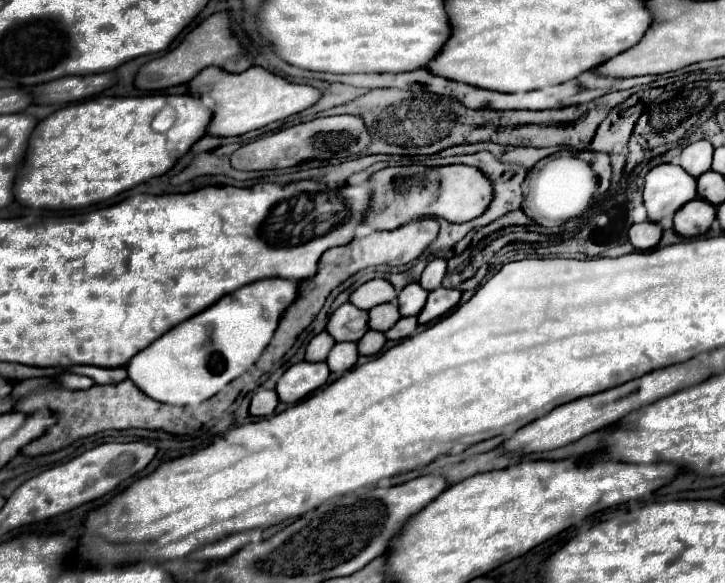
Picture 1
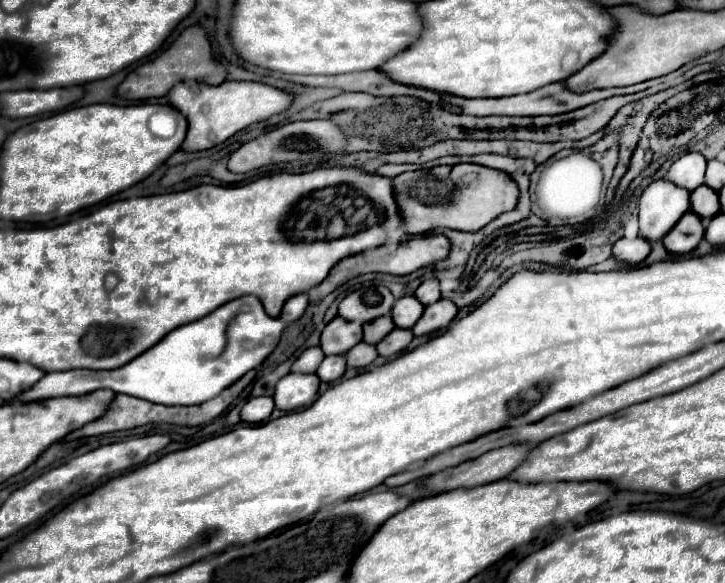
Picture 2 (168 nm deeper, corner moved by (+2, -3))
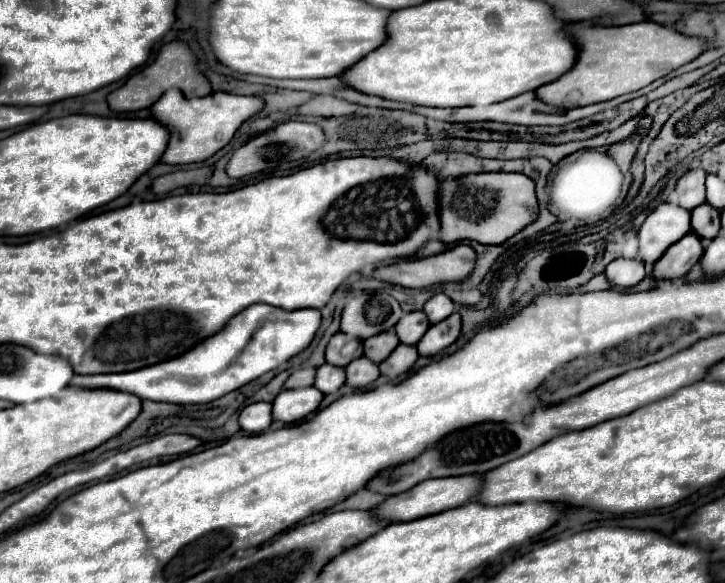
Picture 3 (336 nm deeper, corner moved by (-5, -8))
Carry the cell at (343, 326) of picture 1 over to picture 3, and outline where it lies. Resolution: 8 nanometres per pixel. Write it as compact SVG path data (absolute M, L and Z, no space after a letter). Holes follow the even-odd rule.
M336 333L328 347L326 347L326 361L330 365L338 365L338 367L346 367L350 361L354 361L356 357L360 357L364 353L362 341L356 337L350 337L346 333Z

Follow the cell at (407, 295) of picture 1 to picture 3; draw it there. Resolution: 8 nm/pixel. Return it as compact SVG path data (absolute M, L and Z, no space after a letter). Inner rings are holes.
M412 311L412 313L406 313L396 323L396 333L400 337L400 343L416 345L428 327L430 327L430 321L428 321L426 313L424 311Z

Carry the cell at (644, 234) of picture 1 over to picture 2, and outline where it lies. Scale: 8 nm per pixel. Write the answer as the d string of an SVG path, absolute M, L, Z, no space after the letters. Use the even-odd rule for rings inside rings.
M637 236L635 240L621 238L613 246L613 258L623 264L631 264L631 266L641 264L649 252L651 252L651 244L641 236Z

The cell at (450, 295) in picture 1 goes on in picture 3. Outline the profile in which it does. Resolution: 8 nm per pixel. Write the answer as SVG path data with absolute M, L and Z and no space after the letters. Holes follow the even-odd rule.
M452 313L444 321L430 325L430 329L418 341L416 349L420 355L436 355L448 345L452 345L458 339L458 335L460 335L460 315Z

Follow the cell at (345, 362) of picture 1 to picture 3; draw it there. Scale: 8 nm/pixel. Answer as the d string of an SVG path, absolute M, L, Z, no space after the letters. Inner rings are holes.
M328 363L318 367L314 385L322 393L336 393L344 383L346 383L346 369L344 367L336 367L336 365L328 365Z

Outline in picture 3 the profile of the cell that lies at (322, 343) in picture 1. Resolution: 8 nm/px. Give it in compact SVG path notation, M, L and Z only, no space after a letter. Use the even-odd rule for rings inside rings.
M306 367L306 369L296 369L288 381L284 383L286 389L296 389L296 387L310 387L314 385L316 379L316 367Z

